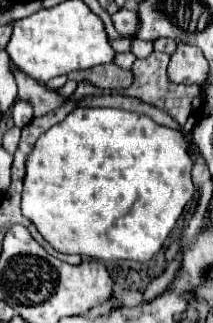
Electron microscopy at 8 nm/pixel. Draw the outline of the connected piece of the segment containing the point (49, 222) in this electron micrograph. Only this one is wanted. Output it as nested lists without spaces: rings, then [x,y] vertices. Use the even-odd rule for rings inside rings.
[[[76,107],[62,123],[50,127],[44,135],[40,135],[34,149],[30,151],[30,155],[26,159],[26,177],[24,177],[24,191],[22,191],[22,215],[26,219],[30,219],[36,225],[36,229],[40,231],[40,235],[60,253],[78,253],[78,255],[94,257],[100,261],[116,261],[116,259],[148,261],[160,251],[168,233],[172,231],[180,213],[184,211],[184,205],[192,199],[194,185],[192,185],[190,171],[192,171],[192,161],[188,155],[188,143],[184,141],[184,137],[178,131],[168,129],[164,125],[158,125],[146,115],[138,115],[138,113],[124,111],[124,109]]]

